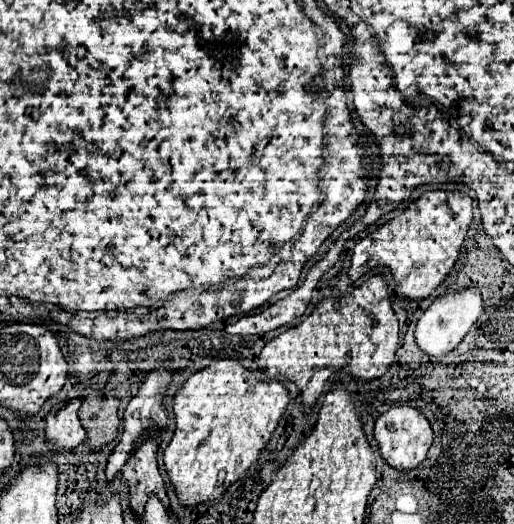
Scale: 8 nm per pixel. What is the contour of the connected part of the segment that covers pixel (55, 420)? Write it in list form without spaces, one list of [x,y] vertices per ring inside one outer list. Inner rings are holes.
[[[80,400],[66,402],[60,410],[52,410],[46,418],[46,442],[50,444],[50,454],[74,452],[76,444],[82,444],[86,432],[78,420]]]

